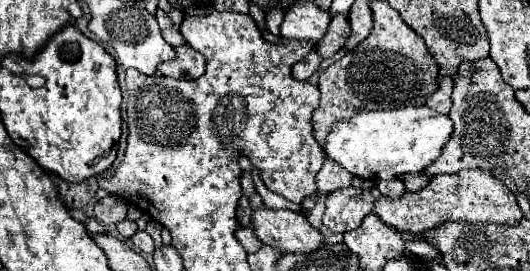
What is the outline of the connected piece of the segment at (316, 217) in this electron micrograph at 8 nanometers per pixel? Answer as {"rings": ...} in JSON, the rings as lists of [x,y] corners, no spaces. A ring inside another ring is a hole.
{"rings":[[[321,194],[316,206],[307,214],[307,218],[309,222],[316,229],[320,229],[322,227],[322,216],[325,211],[325,201],[328,198],[328,194]]]}

